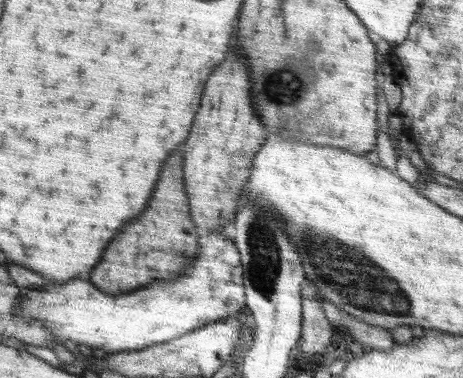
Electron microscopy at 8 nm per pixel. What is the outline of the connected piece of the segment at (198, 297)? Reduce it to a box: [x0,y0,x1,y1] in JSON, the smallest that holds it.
[20,232,244,352]

